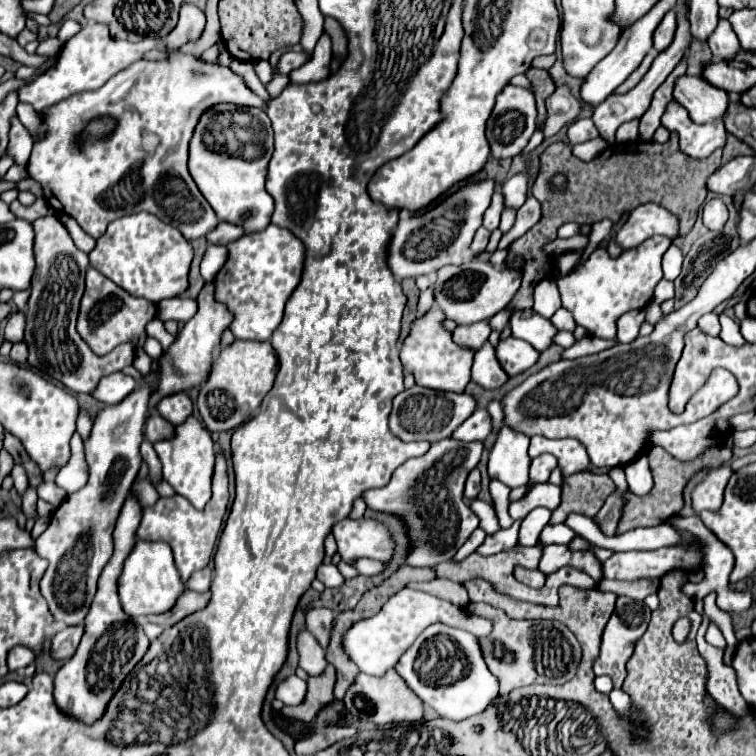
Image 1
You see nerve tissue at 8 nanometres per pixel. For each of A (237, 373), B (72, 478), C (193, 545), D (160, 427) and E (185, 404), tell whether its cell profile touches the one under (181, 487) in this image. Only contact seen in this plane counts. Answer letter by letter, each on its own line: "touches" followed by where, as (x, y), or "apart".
A: touches (206, 428)
B: apart
C: touches (211, 488)
D: touches (167, 439)
E: touches (184, 421)

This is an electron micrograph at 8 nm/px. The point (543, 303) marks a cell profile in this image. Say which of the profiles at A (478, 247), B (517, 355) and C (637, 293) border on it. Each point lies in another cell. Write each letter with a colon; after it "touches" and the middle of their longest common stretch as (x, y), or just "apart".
A: apart
B: apart
C: touches (558, 291)

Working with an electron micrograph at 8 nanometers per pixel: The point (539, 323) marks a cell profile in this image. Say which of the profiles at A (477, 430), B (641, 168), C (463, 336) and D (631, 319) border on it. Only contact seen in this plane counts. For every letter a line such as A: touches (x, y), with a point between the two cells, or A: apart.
A: apart
B: touches (522, 309)
C: apart
D: apart

